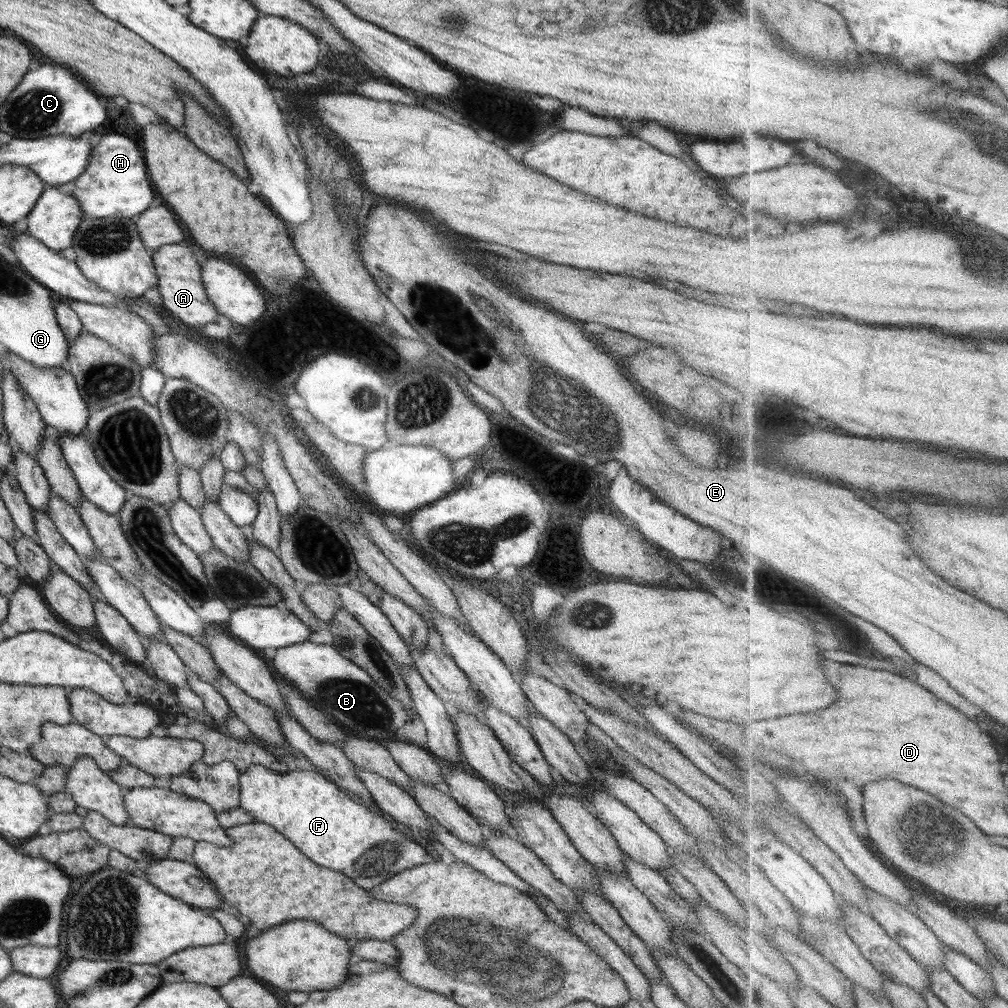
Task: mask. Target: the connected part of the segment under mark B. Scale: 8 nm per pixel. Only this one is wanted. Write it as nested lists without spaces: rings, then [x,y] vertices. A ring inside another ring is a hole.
[[[312,641],[300,642],[294,646],[278,648],[272,658],[278,674],[296,686],[314,708],[358,738],[383,742],[395,730],[411,723],[415,716],[413,708],[408,710],[379,686],[368,671],[346,658],[334,645],[317,644]]]

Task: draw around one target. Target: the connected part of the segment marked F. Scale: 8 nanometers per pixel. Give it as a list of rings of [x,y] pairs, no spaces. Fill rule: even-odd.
[[[252,764],[240,774],[239,783],[239,806],[254,815],[255,822],[268,824],[290,839],[310,860],[322,864],[324,868],[344,873],[366,890],[399,872],[424,864],[426,860],[424,843],[420,844],[415,835],[395,830],[382,815],[377,815],[375,810],[370,811],[362,802],[352,799],[328,776],[306,764],[295,764],[286,773],[276,773],[260,764]]]

